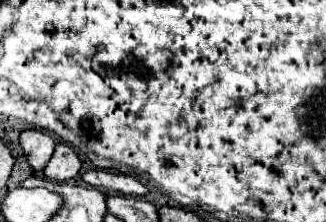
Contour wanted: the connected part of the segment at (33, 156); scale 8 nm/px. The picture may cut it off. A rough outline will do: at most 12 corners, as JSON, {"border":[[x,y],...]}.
{"border":[[23,131],[21,147],[35,171],[43,171],[53,155],[49,133]]}

